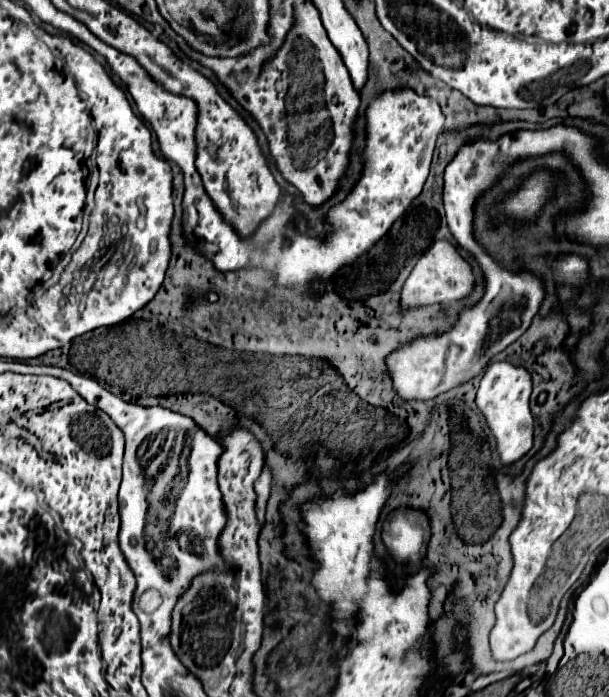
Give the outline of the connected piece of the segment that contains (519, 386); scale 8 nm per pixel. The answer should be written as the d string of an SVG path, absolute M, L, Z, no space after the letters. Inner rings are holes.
M490 364L478 388L476 404L496 438L498 454L504 464L512 464L532 448L532 414L528 398L532 394L532 376L526 368L514 364Z

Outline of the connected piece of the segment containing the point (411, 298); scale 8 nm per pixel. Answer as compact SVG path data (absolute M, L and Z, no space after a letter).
M437 240L419 258L410 273L408 282L402 288L400 298L404 308L442 304L442 302L460 302L472 294L474 284L476 284L476 276L472 272L472 266L458 254L458 250L448 240Z

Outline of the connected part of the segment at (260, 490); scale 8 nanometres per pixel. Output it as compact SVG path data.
M264 462L260 478L254 482L254 486L256 486L256 518L260 522L260 528L266 524L264 510L266 510L268 498L270 498L270 484L272 484L272 470L268 470L268 462Z

